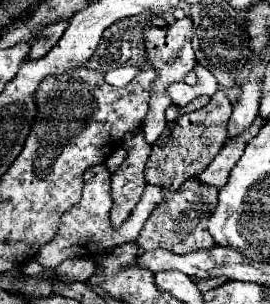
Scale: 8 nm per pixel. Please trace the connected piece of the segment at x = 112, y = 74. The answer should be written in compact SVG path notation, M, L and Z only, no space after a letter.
M119 66L119 68L113 68L109 72L105 72L105 80L111 84L111 86L123 86L129 78L133 78L140 68L137 66Z

